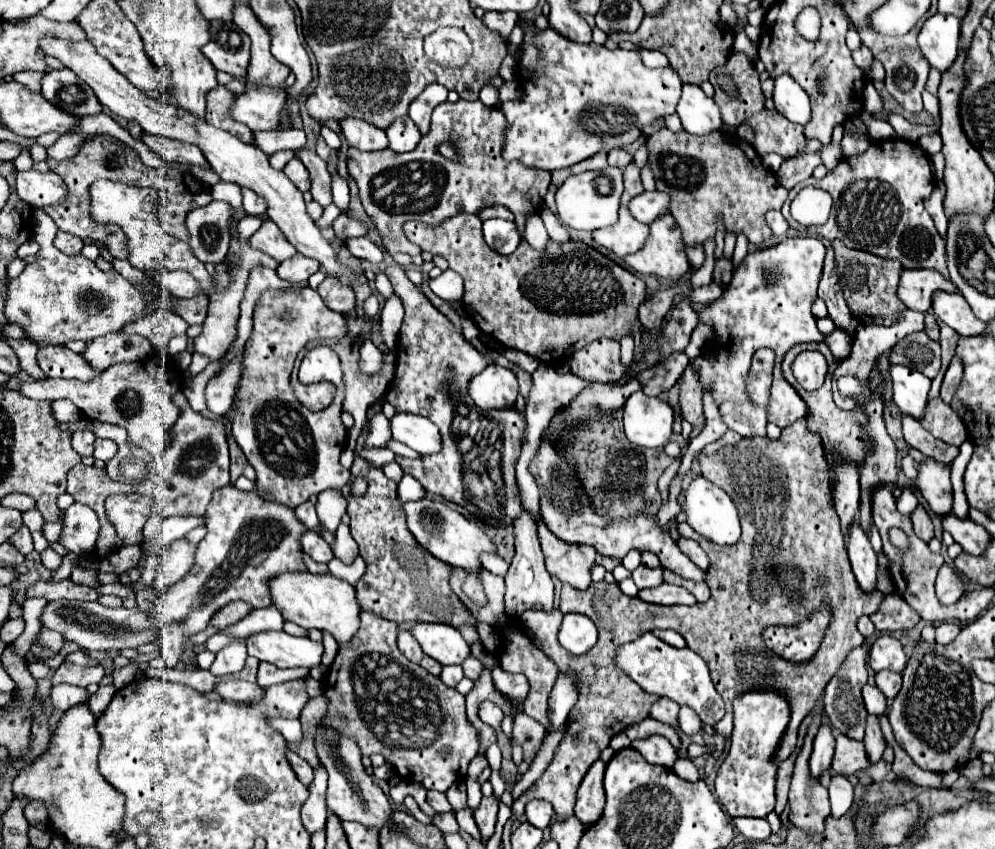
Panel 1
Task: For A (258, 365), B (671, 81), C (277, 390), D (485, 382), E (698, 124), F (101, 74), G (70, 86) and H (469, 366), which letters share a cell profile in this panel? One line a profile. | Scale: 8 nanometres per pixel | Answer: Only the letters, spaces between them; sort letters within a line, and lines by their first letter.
A C
B
D
E
F
G
H

